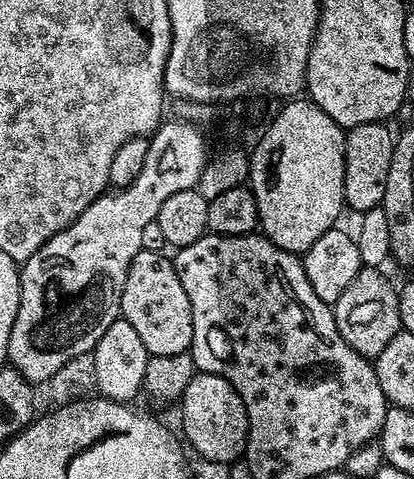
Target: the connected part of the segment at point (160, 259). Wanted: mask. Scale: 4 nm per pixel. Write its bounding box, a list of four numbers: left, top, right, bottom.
[119,249,193,356]

